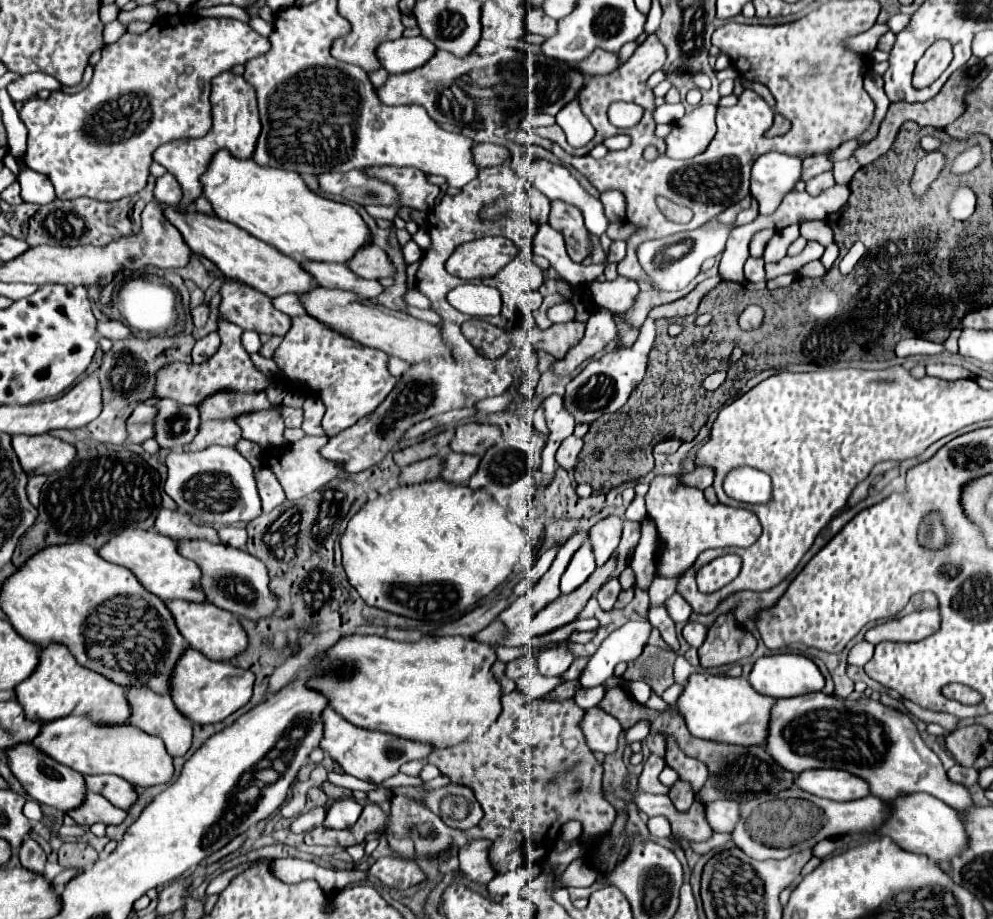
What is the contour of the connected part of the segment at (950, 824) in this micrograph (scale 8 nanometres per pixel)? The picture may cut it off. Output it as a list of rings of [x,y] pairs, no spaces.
[[[918,793],[918,795],[900,795],[900,799],[892,801],[892,805],[894,805],[892,817],[884,823],[884,829],[880,829],[880,835],[888,835],[906,851],[922,853],[936,863],[952,861],[952,857],[966,851],[970,843],[966,821],[958,811],[948,807],[944,801],[932,795]]]

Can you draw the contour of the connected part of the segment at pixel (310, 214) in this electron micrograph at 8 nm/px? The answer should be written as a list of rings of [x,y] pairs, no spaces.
[[[218,151],[202,175],[202,185],[204,195],[220,219],[238,225],[252,237],[298,261],[346,265],[364,243],[374,241],[366,221],[352,205],[312,193],[302,177],[292,171],[262,167],[252,159],[236,159],[228,151]]]

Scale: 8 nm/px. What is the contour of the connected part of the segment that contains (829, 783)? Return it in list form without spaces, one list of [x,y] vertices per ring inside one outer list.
[[[810,769],[800,773],[796,785],[812,795],[832,801],[854,801],[870,795],[870,787],[864,779],[842,769]]]

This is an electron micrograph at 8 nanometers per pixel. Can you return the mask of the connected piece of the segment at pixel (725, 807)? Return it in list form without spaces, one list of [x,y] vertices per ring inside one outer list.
[[[736,801],[708,803],[706,817],[716,833],[732,833],[736,827],[736,819],[740,819],[740,805]]]

